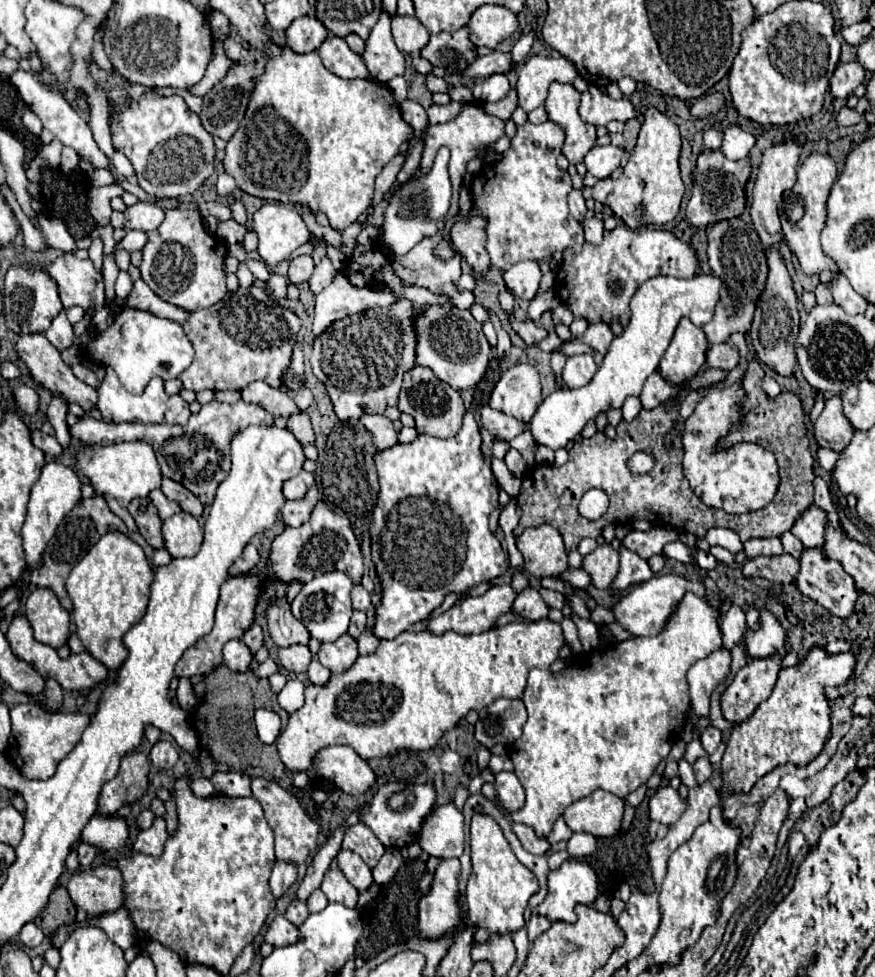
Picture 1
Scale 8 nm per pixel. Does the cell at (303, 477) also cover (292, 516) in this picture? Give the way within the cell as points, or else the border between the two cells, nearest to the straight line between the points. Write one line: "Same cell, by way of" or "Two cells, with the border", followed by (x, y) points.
Two cells, with the border (286, 501), (302, 500), (305, 497), (305, 494), (307, 494), (307, 492), (309, 491), (309, 488), (311, 488), (315, 483), (317, 483)

